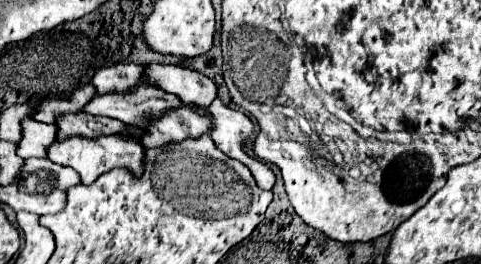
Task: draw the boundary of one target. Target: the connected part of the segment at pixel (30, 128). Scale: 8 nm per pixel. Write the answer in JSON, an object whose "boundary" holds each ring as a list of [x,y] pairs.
{"boundary":[[[27,119],[21,125],[21,133],[23,139],[17,143],[19,157],[47,157],[47,147],[55,141],[55,125],[45,125]]]}

